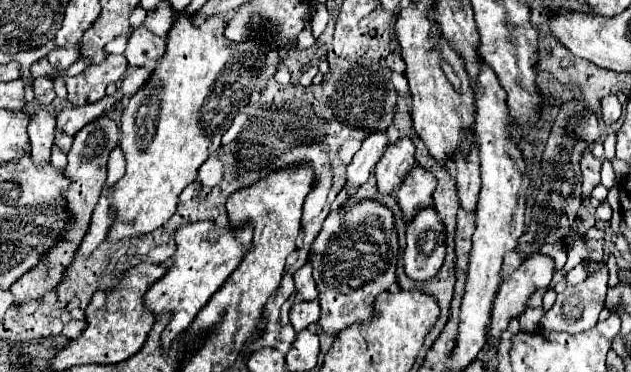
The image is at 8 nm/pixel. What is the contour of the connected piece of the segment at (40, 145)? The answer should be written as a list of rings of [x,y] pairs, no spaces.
[[[38,107],[36,113],[30,117],[30,125],[28,125],[28,135],[32,145],[30,153],[36,165],[44,165],[50,161],[54,127],[56,127],[56,119],[50,115],[46,107]]]

